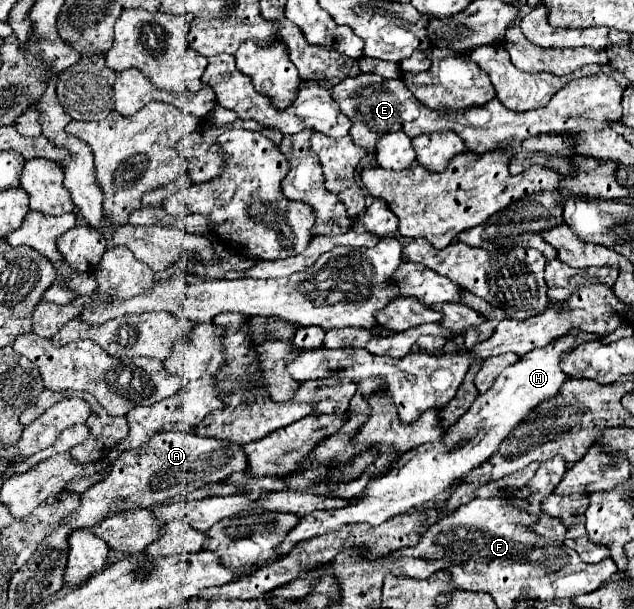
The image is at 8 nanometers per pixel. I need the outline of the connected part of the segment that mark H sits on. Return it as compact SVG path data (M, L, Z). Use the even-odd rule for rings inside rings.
M565 335L543 349L531 351L529 355L521 357L513 367L501 371L493 389L479 395L469 407L469 411L443 435L441 441L425 443L421 447L415 447L413 451L403 453L403 457L393 463L387 475L367 483L367 487L357 495L357 501L349 503L347 507L333 511L313 511L301 517L299 523L287 533L283 543L277 545L277 555L285 557L297 543L313 539L321 533L337 531L351 523L369 523L377 527L395 515L405 515L407 511L421 507L421 503L449 489L461 475L469 473L485 459L489 459L499 449L501 441L507 439L507 435L533 407L557 395L559 387L567 379L565 373L559 369L559 363L563 355L573 349L573 341L573 335Z

